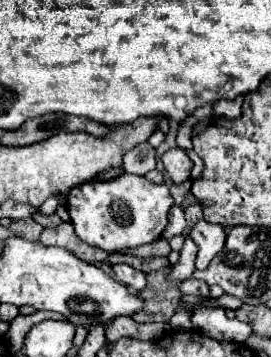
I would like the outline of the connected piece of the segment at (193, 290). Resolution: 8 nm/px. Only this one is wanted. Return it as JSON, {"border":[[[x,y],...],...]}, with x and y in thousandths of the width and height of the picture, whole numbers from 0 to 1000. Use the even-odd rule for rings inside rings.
{"border":[[[701,779],[701,784],[679,784],[664,790],[664,818],[672,829],[768,829],[768,796],[745,790],[745,784],[723,784],[723,779]]]}

